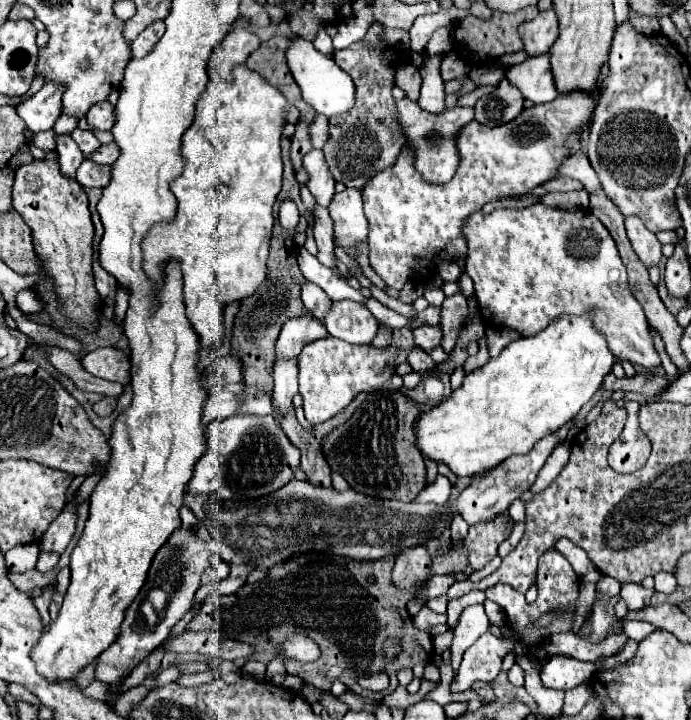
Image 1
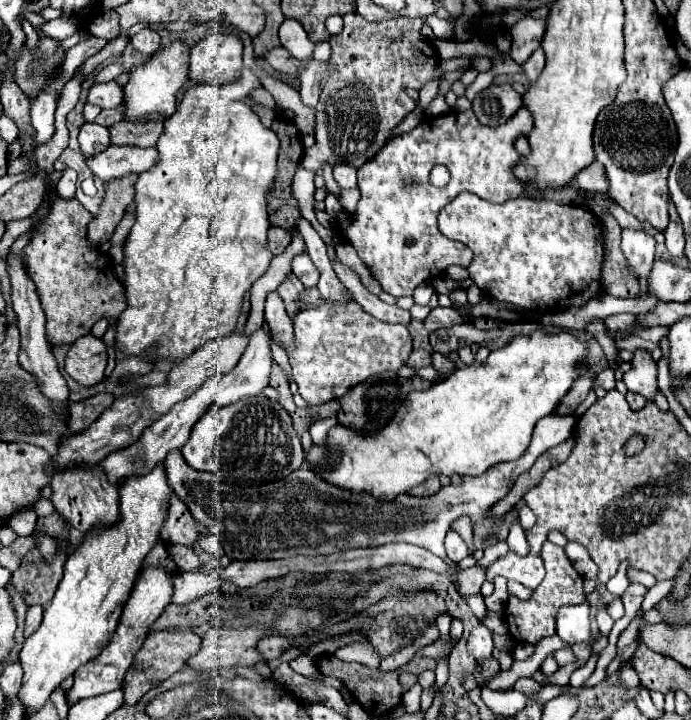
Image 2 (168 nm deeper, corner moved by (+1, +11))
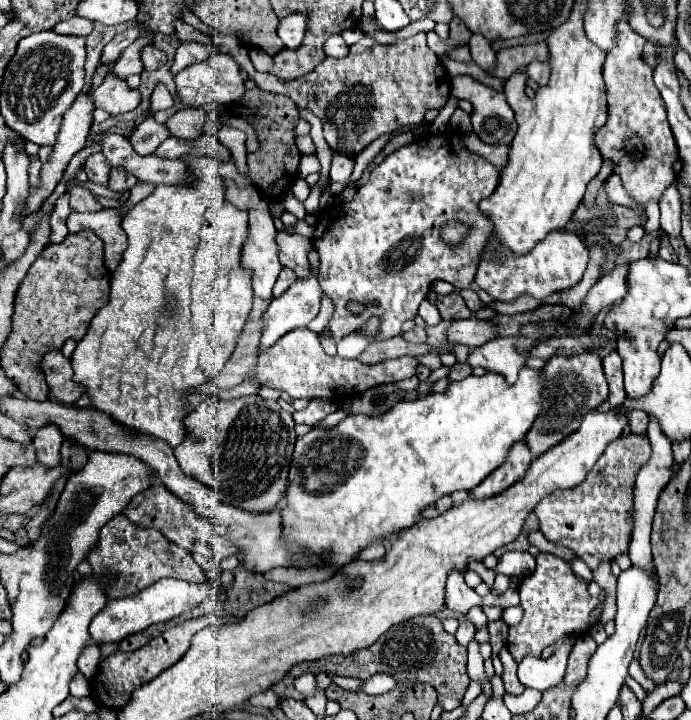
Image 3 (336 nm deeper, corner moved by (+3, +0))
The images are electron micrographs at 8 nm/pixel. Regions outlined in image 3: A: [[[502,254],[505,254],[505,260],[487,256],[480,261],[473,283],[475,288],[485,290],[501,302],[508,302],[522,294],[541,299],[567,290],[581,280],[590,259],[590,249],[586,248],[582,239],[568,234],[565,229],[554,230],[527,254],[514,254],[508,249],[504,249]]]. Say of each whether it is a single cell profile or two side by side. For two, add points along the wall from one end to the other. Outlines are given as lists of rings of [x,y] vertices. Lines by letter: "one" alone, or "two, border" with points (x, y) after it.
A: one

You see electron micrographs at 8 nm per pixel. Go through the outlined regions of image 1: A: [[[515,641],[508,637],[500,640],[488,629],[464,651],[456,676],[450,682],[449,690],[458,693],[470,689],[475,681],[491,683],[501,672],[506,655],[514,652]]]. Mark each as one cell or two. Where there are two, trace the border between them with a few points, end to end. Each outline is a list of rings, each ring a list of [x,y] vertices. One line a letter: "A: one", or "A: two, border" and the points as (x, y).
A: one

